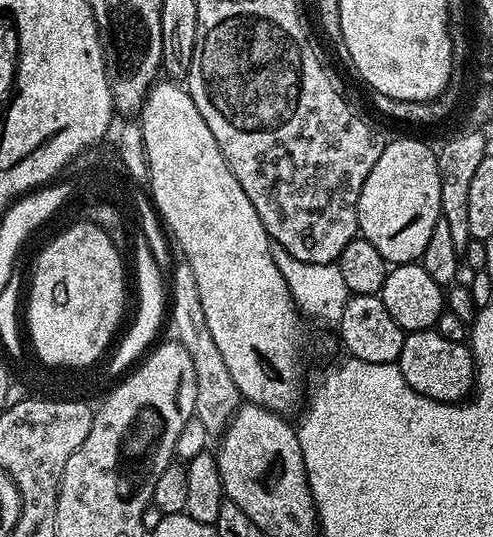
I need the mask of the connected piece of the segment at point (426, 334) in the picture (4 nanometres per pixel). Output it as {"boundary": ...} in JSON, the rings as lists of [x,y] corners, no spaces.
{"boundary":[[[436,329],[408,332],[403,341],[399,366],[407,385],[411,385],[415,393],[428,399],[440,403],[459,403],[472,392],[475,378],[473,352],[465,343],[447,341],[447,337],[439,337]]]}

